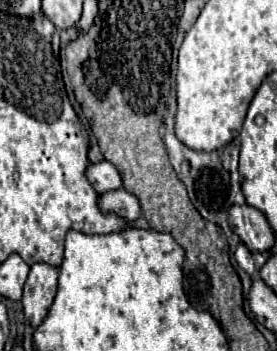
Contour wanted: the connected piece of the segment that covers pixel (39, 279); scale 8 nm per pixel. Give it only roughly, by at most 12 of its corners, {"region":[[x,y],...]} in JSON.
{"region":[[38,262],[24,284],[22,306],[34,328],[56,296],[58,270]]}

